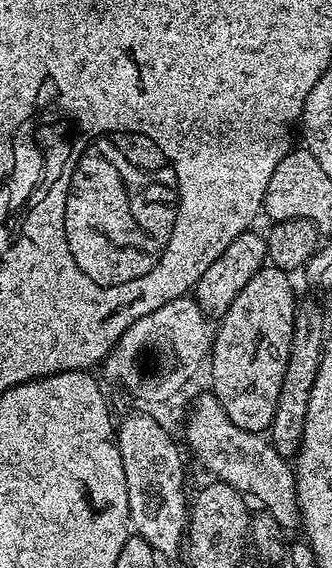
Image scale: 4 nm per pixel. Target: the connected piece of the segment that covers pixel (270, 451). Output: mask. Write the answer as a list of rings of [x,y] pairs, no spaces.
[[[207,393],[197,405],[197,409],[194,411],[193,415],[189,419],[189,423],[187,425],[187,429],[185,431],[185,435],[187,437],[187,443],[195,455],[196,459],[213,475],[214,478],[218,482],[223,482],[225,484],[233,485],[237,490],[244,490],[245,493],[250,497],[252,500],[255,500],[259,503],[264,503],[265,505],[271,506],[271,511],[275,513],[275,516],[278,516],[281,523],[287,524],[289,527],[292,527],[292,524],[296,522],[296,514],[295,514],[295,507],[299,503],[297,492],[295,490],[295,473],[292,467],[292,464],[288,462],[284,456],[281,456],[277,453],[277,449],[271,442],[269,442],[260,432],[258,431],[246,431],[245,429],[240,429],[237,425],[233,425],[233,421],[229,421],[228,415],[224,413],[224,410],[221,409],[219,403],[216,401],[214,394]]]

